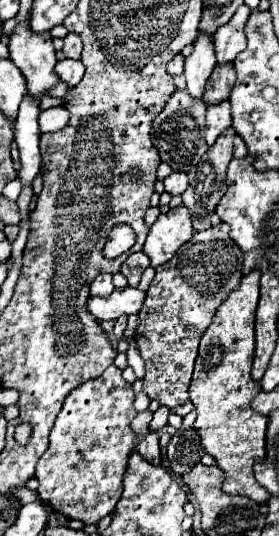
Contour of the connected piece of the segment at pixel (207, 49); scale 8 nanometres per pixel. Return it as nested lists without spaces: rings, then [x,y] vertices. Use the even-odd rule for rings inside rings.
[[[199,35],[193,45],[195,45],[193,53],[189,57],[185,57],[183,77],[187,81],[187,93],[195,99],[203,99],[205,83],[217,63],[217,59],[215,59],[215,51],[213,51],[213,41],[207,39],[207,35]]]

